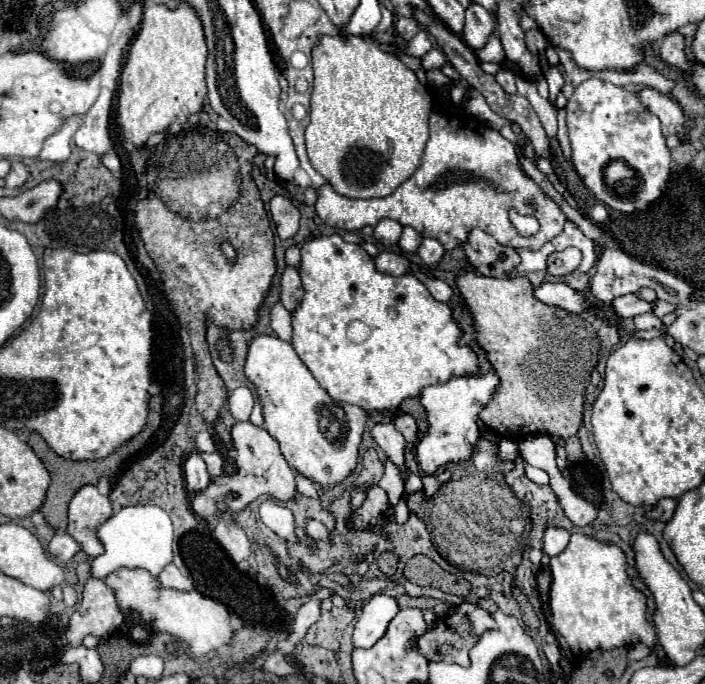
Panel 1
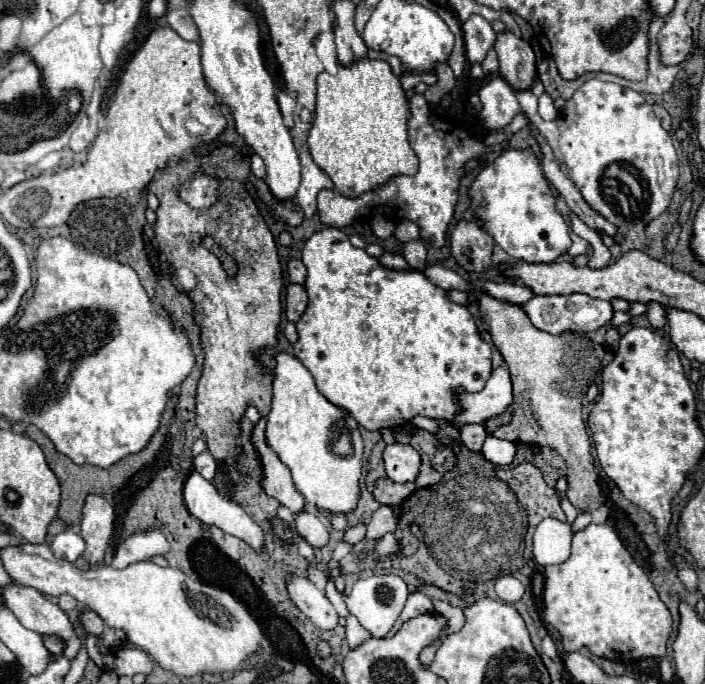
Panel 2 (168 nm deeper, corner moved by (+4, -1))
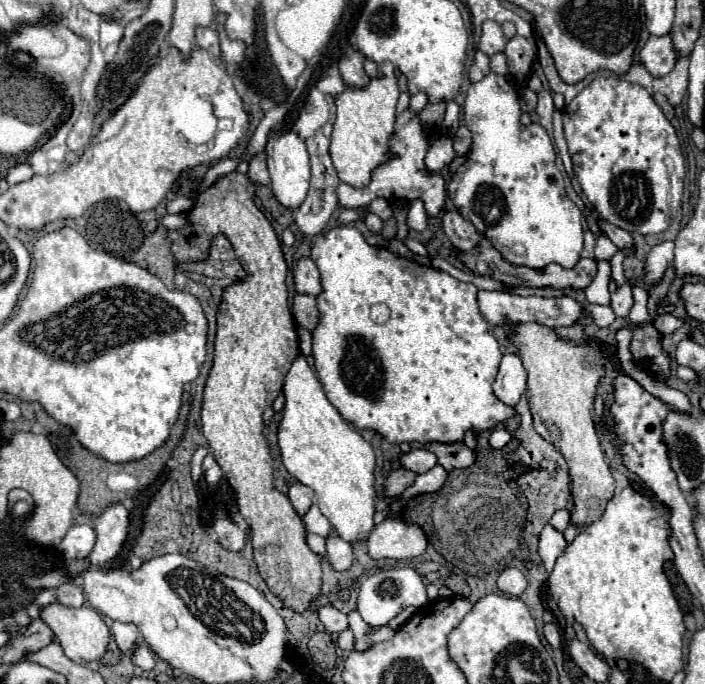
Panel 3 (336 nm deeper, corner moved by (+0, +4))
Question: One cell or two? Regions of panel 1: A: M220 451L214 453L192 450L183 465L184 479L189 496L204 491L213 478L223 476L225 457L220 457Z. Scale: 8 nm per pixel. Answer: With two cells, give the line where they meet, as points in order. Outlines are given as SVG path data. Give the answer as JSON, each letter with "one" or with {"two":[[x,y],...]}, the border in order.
{"A":{"two":[[201,452],[201,459],[207,471],[213,477]]}}

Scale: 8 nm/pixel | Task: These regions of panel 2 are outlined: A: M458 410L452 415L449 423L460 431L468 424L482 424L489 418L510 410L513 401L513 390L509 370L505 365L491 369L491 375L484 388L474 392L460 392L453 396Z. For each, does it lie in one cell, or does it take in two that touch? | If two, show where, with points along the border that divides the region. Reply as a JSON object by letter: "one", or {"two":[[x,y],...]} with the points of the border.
{"A":"one"}

